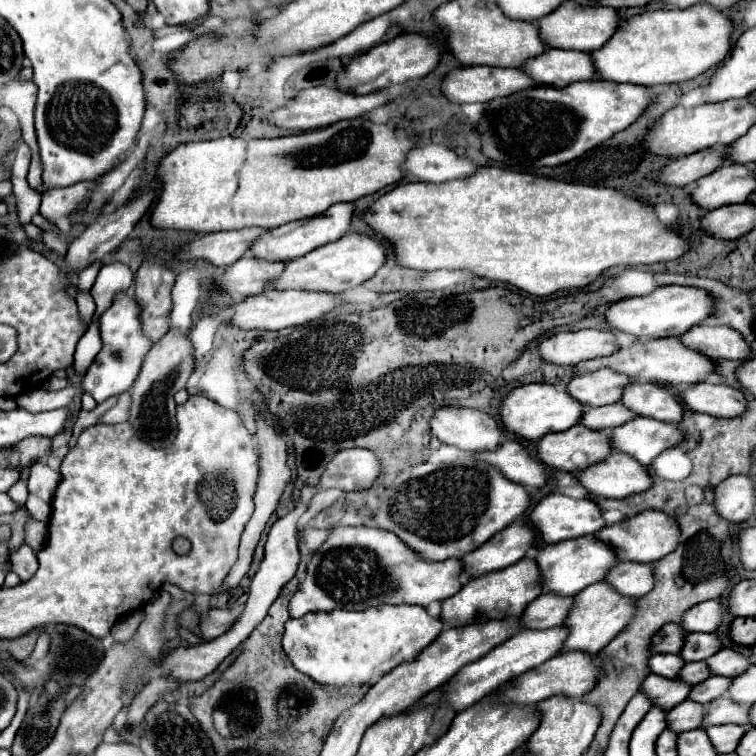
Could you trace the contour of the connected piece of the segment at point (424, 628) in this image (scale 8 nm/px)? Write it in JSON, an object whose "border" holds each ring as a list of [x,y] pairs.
{"border":[[[378,606],[368,608],[362,612],[346,612],[346,610],[332,610],[332,612],[310,612],[302,618],[290,618],[286,622],[286,632],[282,638],[282,646],[292,660],[292,664],[314,678],[318,684],[328,686],[346,686],[346,684],[366,684],[374,672],[386,674],[396,668],[400,662],[412,660],[422,648],[438,638],[442,632],[444,622],[434,618],[422,606]]]}

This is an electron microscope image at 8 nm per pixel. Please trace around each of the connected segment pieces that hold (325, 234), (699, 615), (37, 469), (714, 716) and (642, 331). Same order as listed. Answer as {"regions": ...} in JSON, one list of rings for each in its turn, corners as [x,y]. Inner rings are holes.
{"regions":[[[[340,202],[336,206],[330,206],[324,214],[320,214],[316,218],[306,218],[306,220],[300,220],[300,222],[288,222],[284,226],[278,226],[276,230],[268,230],[266,234],[262,234],[254,242],[254,246],[250,248],[250,256],[262,258],[262,260],[270,260],[270,262],[294,260],[298,256],[304,256],[310,250],[314,250],[314,248],[318,248],[322,244],[334,242],[340,236],[344,236],[350,230],[350,222],[352,222],[354,210],[356,210],[354,202]]],[[[708,600],[700,602],[690,608],[682,618],[682,628],[686,632],[716,632],[722,624],[726,606],[722,600]]],[[[36,462],[30,466],[30,476],[28,476],[28,490],[40,496],[42,500],[50,502],[54,496],[54,490],[60,482],[60,474],[48,468],[44,462]]],[[[720,696],[718,700],[712,700],[710,704],[706,704],[704,708],[706,708],[706,716],[704,716],[702,728],[712,724],[730,724],[730,722],[748,726],[748,706],[740,706],[732,702],[728,696]],[[730,718],[738,718],[738,720],[730,720]]],[[[662,286],[656,288],[648,296],[626,298],[612,304],[606,312],[608,328],[634,334],[638,338],[666,338],[666,336],[682,336],[692,326],[702,324],[706,318],[714,316],[716,300],[710,292],[692,286]]]]}

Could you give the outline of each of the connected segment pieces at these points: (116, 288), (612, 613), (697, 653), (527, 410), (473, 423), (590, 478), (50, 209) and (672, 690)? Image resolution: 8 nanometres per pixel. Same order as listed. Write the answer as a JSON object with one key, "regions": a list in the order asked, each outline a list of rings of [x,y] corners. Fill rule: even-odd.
{"regions":[[[[122,262],[102,266],[102,270],[98,272],[98,278],[90,290],[94,296],[94,302],[96,302],[96,312],[102,314],[112,304],[112,298],[116,292],[128,290],[132,284],[132,278],[134,278],[132,270]]],[[[604,580],[596,582],[588,588],[584,588],[580,594],[574,596],[574,608],[564,620],[564,624],[570,628],[570,634],[562,646],[562,650],[582,650],[596,654],[600,652],[624,626],[628,626],[628,620],[636,612],[636,598],[624,598],[622,594],[616,594],[612,586],[608,586]]],[[[688,634],[682,650],[680,656],[686,662],[706,660],[720,650],[720,638],[716,634]]],[[[526,384],[514,388],[502,400],[502,420],[506,428],[528,440],[538,440],[550,432],[564,432],[580,422],[580,414],[584,414],[584,406],[572,402],[568,390],[558,390],[554,384]]],[[[440,408],[432,416],[430,426],[440,442],[464,452],[496,450],[504,442],[498,422],[490,414],[472,408]]],[[[610,454],[606,460],[578,472],[578,480],[590,494],[604,498],[626,498],[646,492],[654,484],[650,470],[628,454]]],[[[78,182],[72,188],[52,188],[44,192],[40,214],[50,222],[70,216],[72,210],[88,202],[94,186],[96,182]]],[[[650,674],[644,684],[642,684],[642,692],[660,708],[670,710],[674,706],[678,706],[680,702],[684,702],[688,698],[692,690],[692,684],[688,682],[678,682],[678,680],[668,680],[664,676],[656,676]]]]}

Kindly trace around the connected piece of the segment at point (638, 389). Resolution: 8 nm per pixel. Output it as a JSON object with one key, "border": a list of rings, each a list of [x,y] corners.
{"border":[[[634,382],[620,402],[638,416],[650,416],[662,422],[680,422],[684,416],[684,406],[678,396],[660,384]]]}

